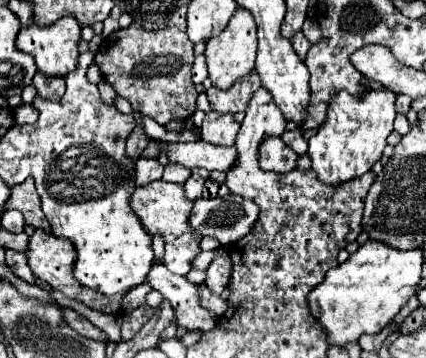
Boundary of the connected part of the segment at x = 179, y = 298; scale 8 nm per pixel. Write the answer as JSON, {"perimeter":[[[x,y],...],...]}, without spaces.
{"perimeter":[[[152,263],[148,271],[148,283],[152,289],[160,291],[174,307],[178,325],[186,329],[210,331],[216,325],[216,319],[210,311],[200,307],[196,285],[188,283],[186,277],[178,277],[166,269],[164,263]]]}

